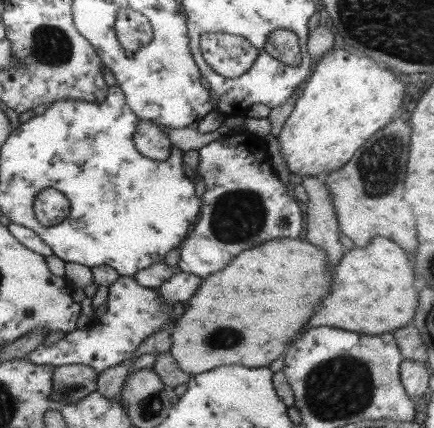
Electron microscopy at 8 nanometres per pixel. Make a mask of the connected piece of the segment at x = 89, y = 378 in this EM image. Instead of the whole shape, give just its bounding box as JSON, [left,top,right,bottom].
[51,365,98,404]

